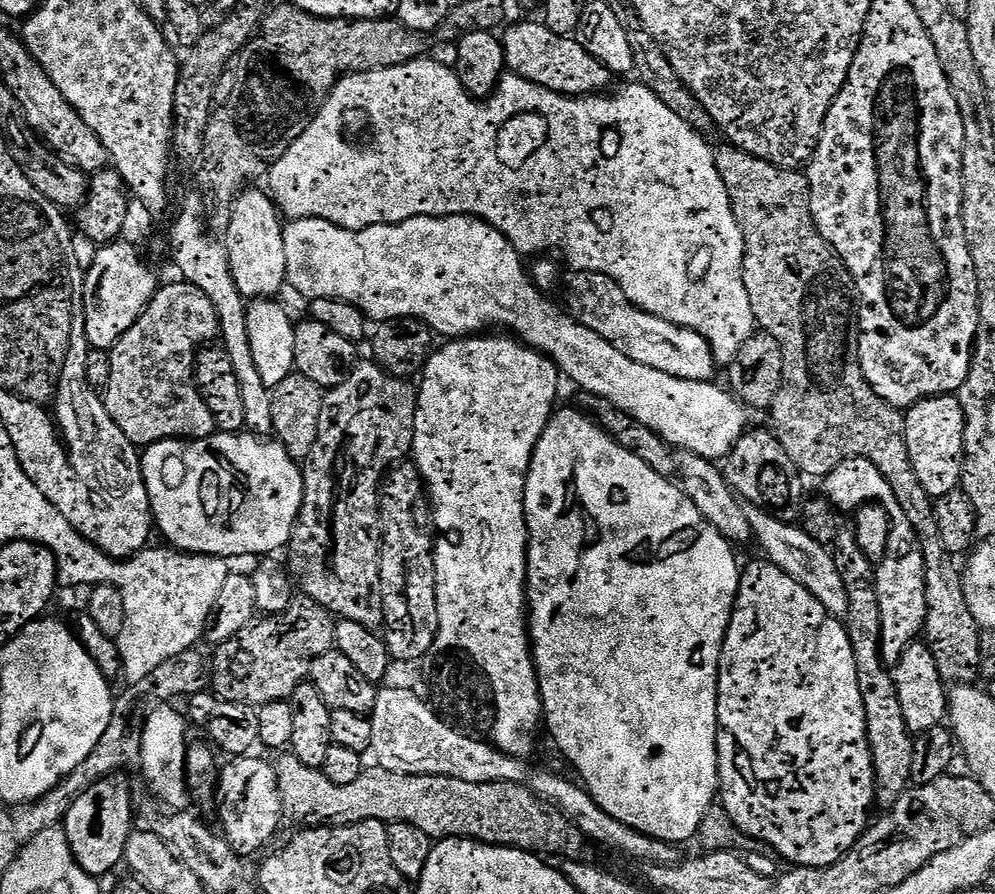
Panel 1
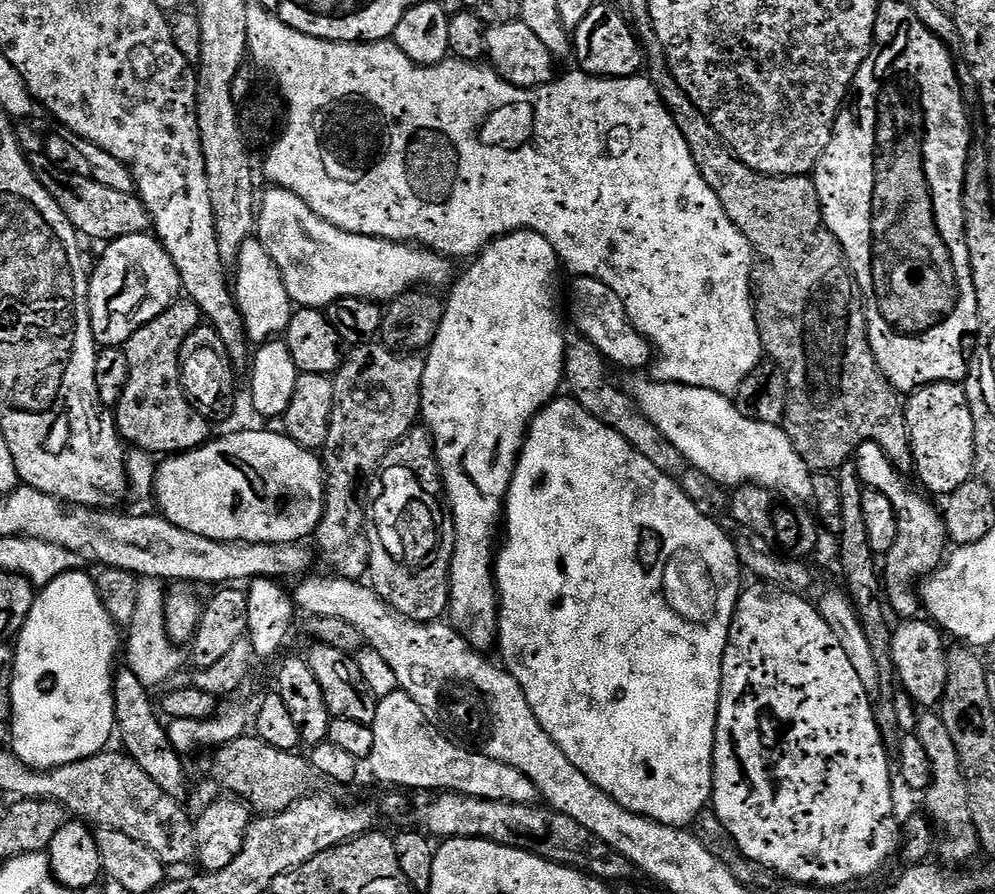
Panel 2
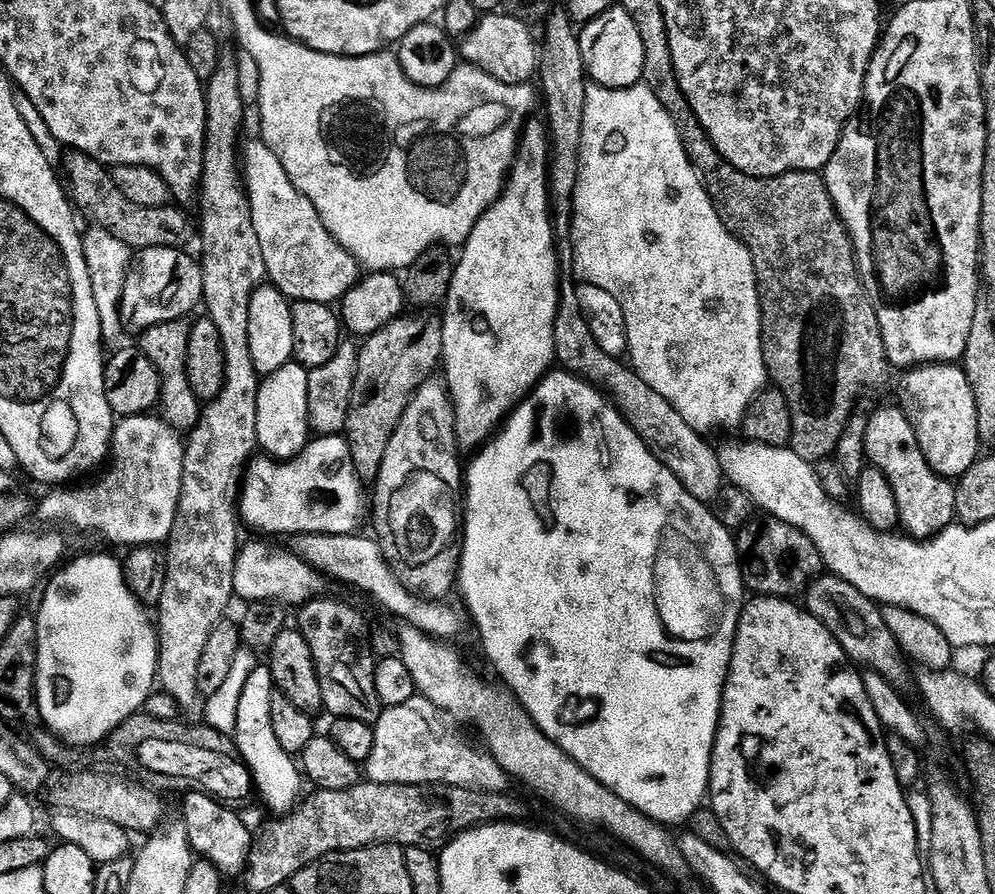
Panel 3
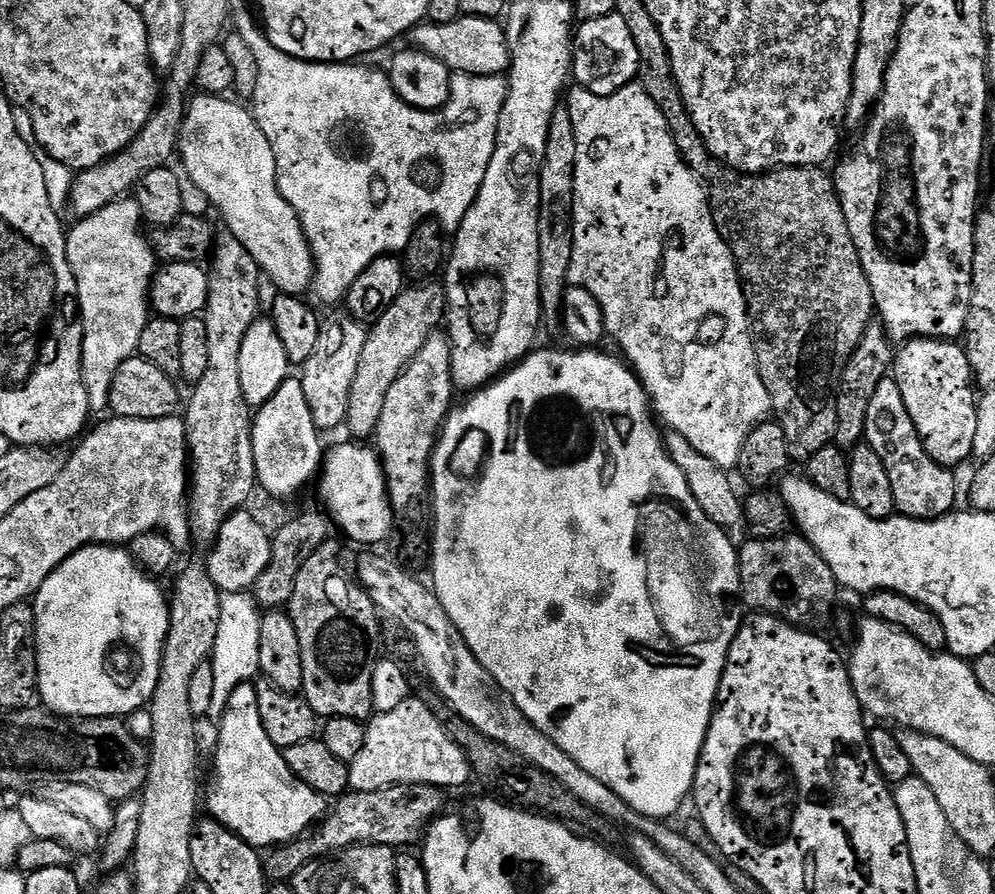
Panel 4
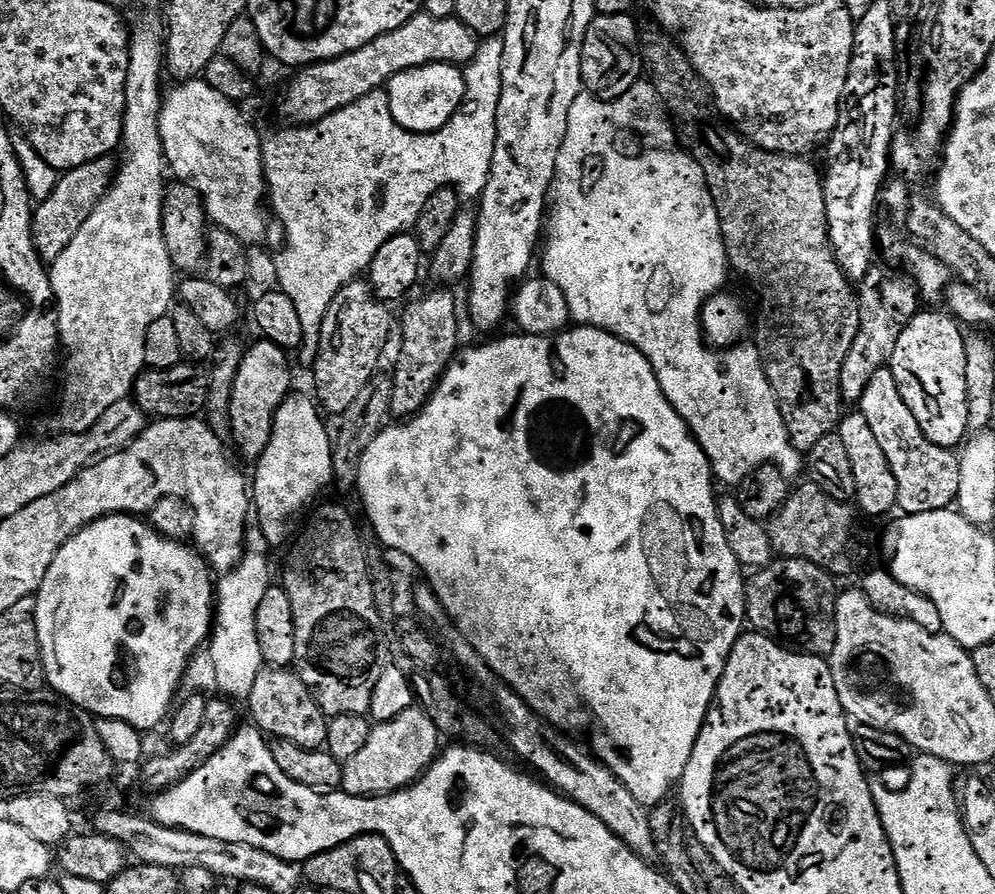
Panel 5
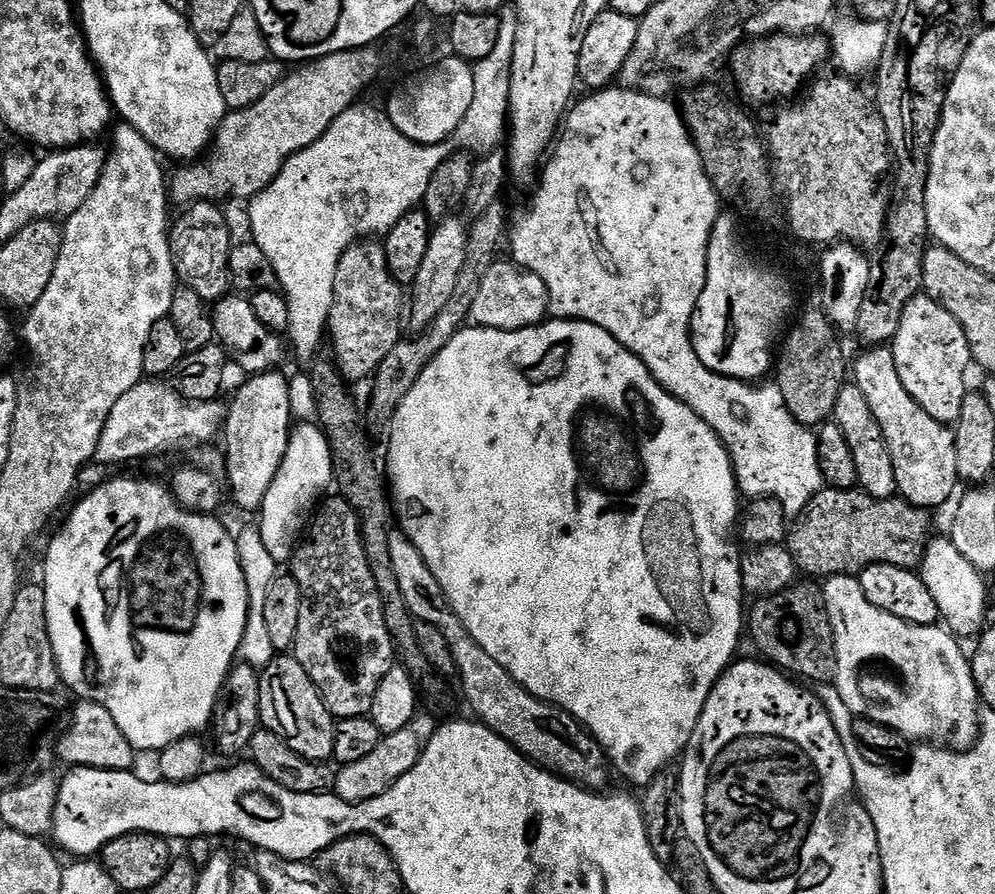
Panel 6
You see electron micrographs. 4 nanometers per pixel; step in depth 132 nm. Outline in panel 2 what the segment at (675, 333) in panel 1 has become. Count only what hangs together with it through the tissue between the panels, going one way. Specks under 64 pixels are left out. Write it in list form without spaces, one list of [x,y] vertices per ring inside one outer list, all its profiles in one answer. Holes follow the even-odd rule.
[[[576,276],[573,281],[572,289],[568,292],[568,308],[572,311],[572,320],[576,323],[577,330],[580,331],[577,333],[590,341],[609,365],[647,369],[653,363],[654,349],[648,339],[628,321],[618,294],[614,294],[610,286],[589,276]]]

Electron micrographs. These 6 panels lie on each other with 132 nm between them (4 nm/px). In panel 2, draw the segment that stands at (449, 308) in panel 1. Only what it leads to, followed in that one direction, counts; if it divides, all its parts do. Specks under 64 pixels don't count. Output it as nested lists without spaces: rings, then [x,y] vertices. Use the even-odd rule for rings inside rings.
[[[269,187],[269,192],[259,197],[258,215],[256,217],[255,235],[262,242],[262,246],[266,246],[266,254],[270,254],[270,258],[274,258],[274,266],[278,266],[278,270],[282,274],[282,282],[286,282],[286,290],[290,294],[293,305],[301,308],[318,308],[327,309],[329,304],[334,303],[338,298],[362,298],[363,300],[374,300],[377,302],[387,302],[393,300],[395,296],[401,296],[404,292],[410,292],[419,289],[421,286],[427,286],[432,290],[440,290],[440,287],[451,285],[454,280],[454,272],[452,276],[453,261],[449,257],[440,255],[439,252],[431,252],[428,248],[422,248],[415,244],[402,244],[394,240],[383,240],[382,238],[374,238],[373,236],[363,236],[362,234],[350,234],[346,230],[342,230],[338,226],[334,226],[330,222],[326,222],[322,218],[318,218],[318,214],[314,214],[314,210],[310,210],[310,206],[306,206],[306,202],[302,202],[302,198],[298,198],[298,194],[294,194],[285,188]],[[655,378],[647,379],[638,381],[630,388],[630,395],[642,410],[642,414],[646,414],[649,422],[658,426],[658,430],[662,430],[664,437],[680,451],[691,467],[702,470],[702,474],[710,474],[714,482],[725,486],[756,484],[767,488],[777,497],[785,496],[788,499],[785,501],[788,502],[811,501],[812,472],[807,462],[798,454],[798,450],[794,450],[783,427],[746,418],[738,412],[735,403],[729,397],[714,390],[702,390],[685,384],[664,384]]]

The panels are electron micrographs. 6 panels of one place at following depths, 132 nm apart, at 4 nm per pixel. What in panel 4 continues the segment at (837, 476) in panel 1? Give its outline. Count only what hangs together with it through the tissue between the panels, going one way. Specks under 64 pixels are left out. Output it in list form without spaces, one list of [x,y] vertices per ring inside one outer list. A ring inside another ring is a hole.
[[[894,378],[878,382],[878,391],[874,393],[874,398],[870,398],[870,410],[866,410],[864,440],[874,450],[874,454],[882,458],[882,466],[886,466],[890,490],[894,490],[894,502],[899,515],[909,516],[912,520],[937,520],[940,516],[949,515],[957,507],[953,469],[934,462],[934,458],[926,454],[926,446],[910,418],[910,410],[906,410],[906,402],[902,402],[902,390],[898,390],[898,382]]]

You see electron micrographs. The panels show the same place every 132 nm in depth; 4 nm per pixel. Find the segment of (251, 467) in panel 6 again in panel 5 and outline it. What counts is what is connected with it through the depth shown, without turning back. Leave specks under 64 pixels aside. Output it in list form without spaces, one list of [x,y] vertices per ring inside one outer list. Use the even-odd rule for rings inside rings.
[[[257,339],[253,348],[245,351],[242,362],[238,366],[238,374],[232,383],[232,397],[228,403],[228,416],[232,418],[233,436],[240,452],[249,462],[260,459],[270,442],[270,434],[274,430],[274,418],[278,414],[278,406],[290,394],[288,388],[292,384],[292,372],[288,369],[289,353],[271,344],[269,340]]]

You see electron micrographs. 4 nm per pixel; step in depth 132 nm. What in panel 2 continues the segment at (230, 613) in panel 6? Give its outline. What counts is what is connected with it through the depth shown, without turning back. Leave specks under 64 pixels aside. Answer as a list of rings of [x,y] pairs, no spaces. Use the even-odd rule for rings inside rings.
[[[84,570],[67,572],[54,582],[50,582],[44,588],[39,589],[36,601],[32,604],[32,609],[28,615],[28,620],[21,626],[18,635],[14,640],[14,651],[16,661],[12,671],[12,735],[10,737],[10,751],[16,755],[22,763],[28,768],[37,770],[47,770],[49,768],[61,768],[67,764],[73,764],[79,760],[85,760],[91,756],[96,756],[99,752],[105,751],[109,747],[108,739],[113,739],[117,731],[115,722],[114,694],[112,693],[114,667],[112,663],[118,660],[118,653],[122,648],[122,636],[118,627],[111,620],[110,614],[107,613],[106,606],[99,596],[96,589],[95,579],[90,575],[87,576]]]

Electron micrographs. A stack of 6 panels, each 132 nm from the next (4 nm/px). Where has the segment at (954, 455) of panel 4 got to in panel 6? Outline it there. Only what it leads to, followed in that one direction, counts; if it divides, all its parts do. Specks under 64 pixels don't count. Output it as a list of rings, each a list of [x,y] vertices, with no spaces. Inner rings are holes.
[[[918,294],[906,306],[890,347],[894,366],[898,366],[898,378],[902,378],[902,386],[906,386],[910,398],[914,398],[930,418],[955,425],[966,395],[964,375],[968,372],[968,364],[970,368],[973,363],[962,326],[938,302]]]

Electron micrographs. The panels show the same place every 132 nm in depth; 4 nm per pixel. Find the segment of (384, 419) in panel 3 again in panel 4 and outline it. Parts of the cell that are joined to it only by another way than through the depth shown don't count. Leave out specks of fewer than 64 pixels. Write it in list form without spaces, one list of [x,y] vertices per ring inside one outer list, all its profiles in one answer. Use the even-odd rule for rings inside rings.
[[[428,278],[423,282],[409,283],[394,298],[394,306],[382,314],[368,328],[366,346],[362,346],[362,358],[358,358],[358,374],[354,374],[354,386],[350,386],[350,406],[346,428],[353,432],[353,437],[371,437],[378,426],[378,418],[382,418],[382,406],[386,406],[386,394],[390,394],[390,386],[398,382],[402,370],[422,350],[426,338],[434,334],[445,323],[448,310],[448,295],[443,283],[436,278]]]

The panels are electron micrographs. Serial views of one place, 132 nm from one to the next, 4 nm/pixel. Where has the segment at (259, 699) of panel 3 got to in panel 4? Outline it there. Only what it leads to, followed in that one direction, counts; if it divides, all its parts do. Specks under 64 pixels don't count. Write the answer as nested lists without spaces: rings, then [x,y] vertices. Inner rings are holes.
[[[255,683],[238,686],[230,694],[230,702],[223,716],[219,717],[220,737],[216,740],[216,773],[212,776],[212,785],[206,788],[206,808],[208,804],[211,818],[224,824],[234,834],[240,836],[257,850],[271,850],[292,840],[299,840],[313,826],[320,823],[329,811],[330,804],[319,796],[306,782],[302,782],[286,766],[284,753],[270,742],[266,726],[262,726],[262,714],[258,714],[258,694]]]

